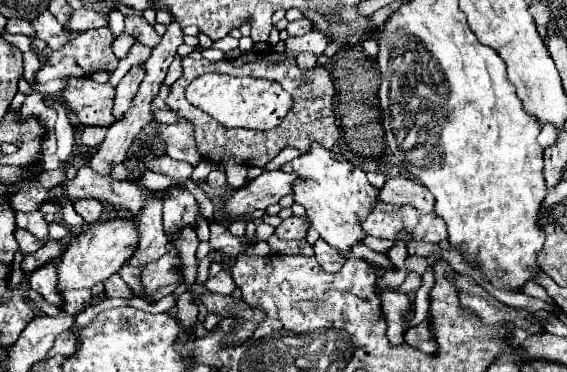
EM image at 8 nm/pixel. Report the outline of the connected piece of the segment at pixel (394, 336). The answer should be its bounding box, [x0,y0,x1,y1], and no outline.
[380,289,410,347]

